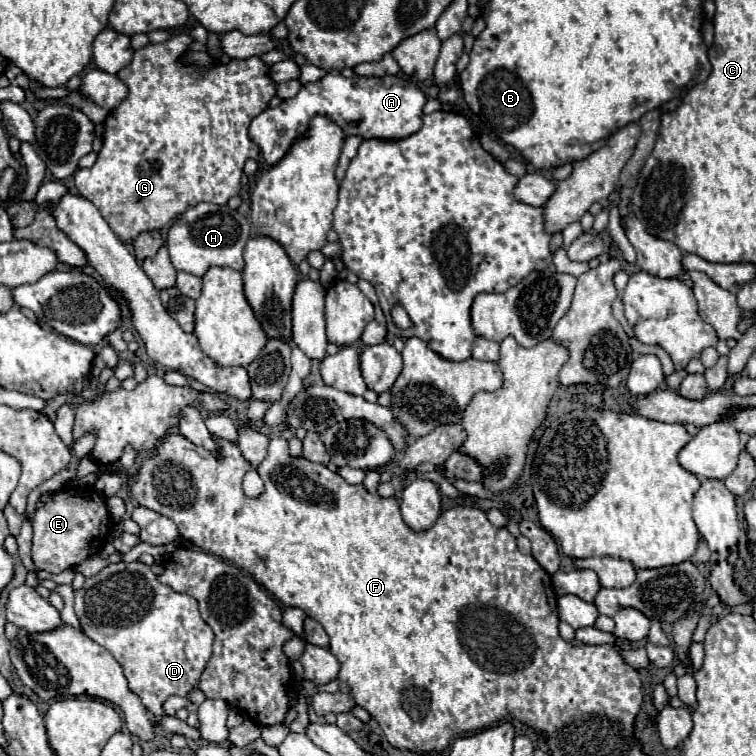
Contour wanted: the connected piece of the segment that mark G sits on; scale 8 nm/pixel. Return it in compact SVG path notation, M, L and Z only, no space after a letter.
M177 34L170 37L170 39L162 44L149 44L142 49L136 49L134 51L134 59L128 67L124 67L122 71L118 71L118 77L128 85L130 93L128 97L114 109L110 111L110 115L106 117L104 121L104 139L102 139L102 149L98 153L98 159L92 167L88 169L78 169L74 179L76 179L76 189L82 197L86 197L88 201L92 201L100 215L104 217L104 221L110 225L110 229L116 233L116 237L122 241L122 243L134 243L134 239L144 233L144 231L152 231L152 229L162 229L162 227L168 227L174 219L182 217L184 211L188 207L194 207L196 203L200 201L208 201L208 203L216 203L216 205L226 205L226 201L234 195L240 193L242 185L240 185L240 177L242 177L242 169L244 169L244 163L246 159L258 159L260 155L260 147L248 137L248 125L250 121L262 113L270 99L276 95L276 83L268 77L268 69L270 65L266 65L260 57L254 56L248 59L230 59L230 63L216 63L212 67L200 67L196 63L184 63L179 57L182 56L188 46L194 41L189 34Z

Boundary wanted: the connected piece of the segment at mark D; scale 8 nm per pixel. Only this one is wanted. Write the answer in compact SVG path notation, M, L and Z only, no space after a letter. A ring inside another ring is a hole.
M120 561L116 565L104 567L100 573L88 577L82 585L82 589L76 591L76 603L74 611L78 615L78 621L82 625L82 631L108 649L114 659L124 669L124 675L128 679L128 689L136 693L144 705L154 715L154 723L160 725L166 717L164 713L164 701L172 695L188 695L194 691L200 683L200 673L204 673L210 657L212 657L212 641L214 633L208 627L208 623L200 617L198 603L186 595L176 593L172 587L158 581L158 577L152 573L148 565L142 561Z

